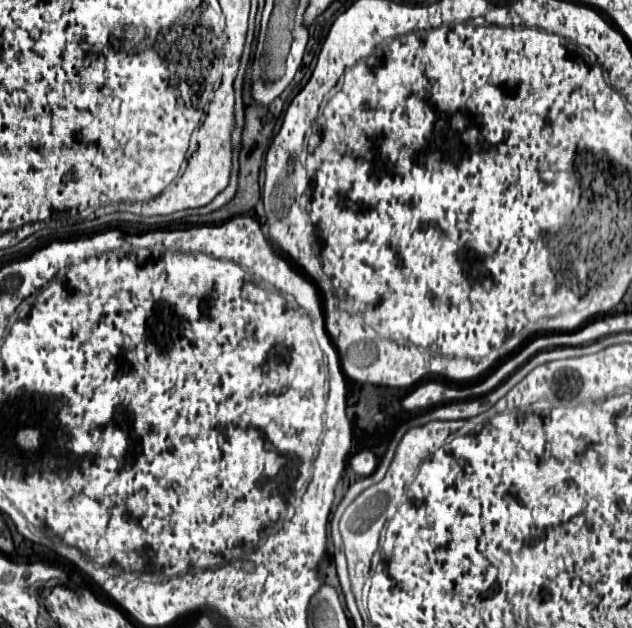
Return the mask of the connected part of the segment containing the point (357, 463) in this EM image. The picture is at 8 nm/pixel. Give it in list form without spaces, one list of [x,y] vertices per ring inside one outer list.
[[[359,450],[357,454],[351,456],[349,464],[351,464],[351,468],[353,468],[353,472],[355,472],[357,476],[365,478],[365,476],[371,476],[371,474],[375,472],[375,468],[377,468],[377,458],[375,458],[375,454],[373,454],[371,450]]]

